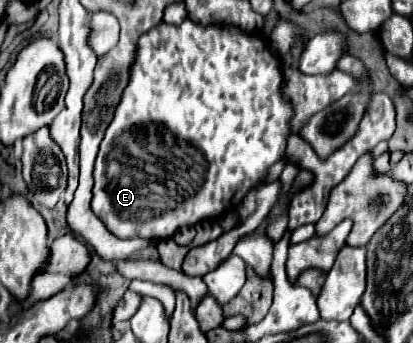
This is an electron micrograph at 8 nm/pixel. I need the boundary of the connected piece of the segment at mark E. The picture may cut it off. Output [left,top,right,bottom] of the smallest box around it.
[92,17,294,239]

